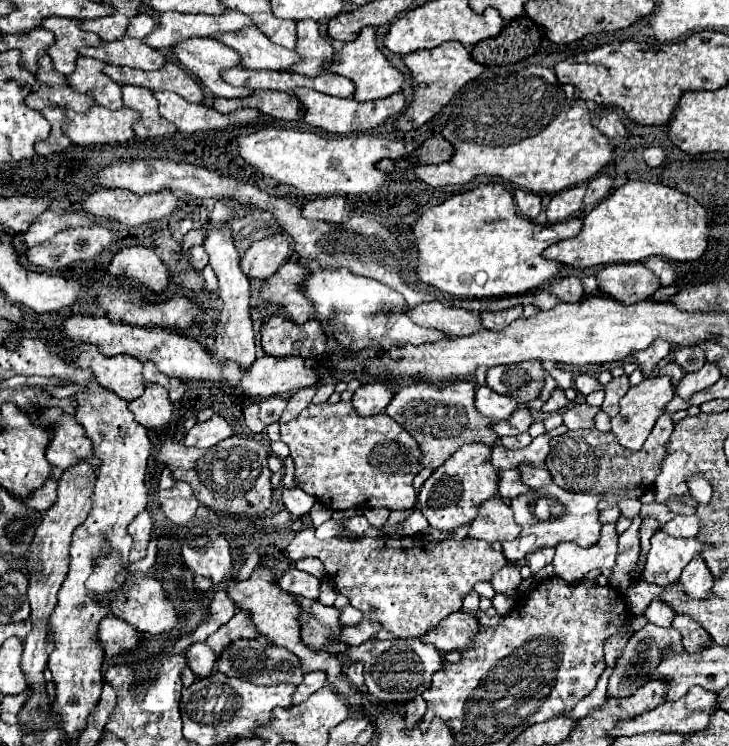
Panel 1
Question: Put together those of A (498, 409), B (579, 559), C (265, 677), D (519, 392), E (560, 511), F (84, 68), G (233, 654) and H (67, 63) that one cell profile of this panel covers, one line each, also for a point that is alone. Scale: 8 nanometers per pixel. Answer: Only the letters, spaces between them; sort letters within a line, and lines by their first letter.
A
B
C G
D
E
F
H

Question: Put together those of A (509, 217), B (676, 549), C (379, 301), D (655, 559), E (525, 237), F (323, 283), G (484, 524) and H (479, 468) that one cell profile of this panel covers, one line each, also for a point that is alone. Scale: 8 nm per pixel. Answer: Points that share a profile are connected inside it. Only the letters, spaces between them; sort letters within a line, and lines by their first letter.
A E
B D
C F
G
H

